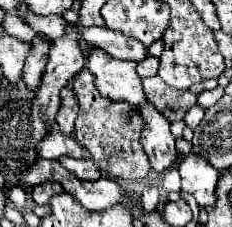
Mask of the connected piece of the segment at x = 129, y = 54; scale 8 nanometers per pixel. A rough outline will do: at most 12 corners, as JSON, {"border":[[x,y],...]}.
{"border":[[78,26],[82,42],[112,58],[140,62],[148,54],[138,40],[104,26]]}

